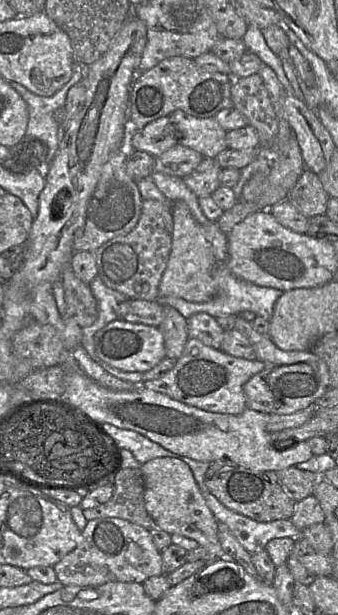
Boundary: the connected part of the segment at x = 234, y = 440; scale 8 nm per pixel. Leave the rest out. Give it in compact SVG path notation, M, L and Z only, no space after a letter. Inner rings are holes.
M72 364L71 368L66 370L63 395L53 398L59 399L74 417L87 419L101 427L101 424L108 423L121 429L135 431L166 450L197 461L211 463L228 459L250 469L278 472L288 467L295 467L298 463L308 461L313 456L308 441L295 442L284 450L277 450L273 446L271 433L266 430L270 414L248 408L238 415L208 412L142 387L131 391L112 390L88 377L79 370L76 364Z

